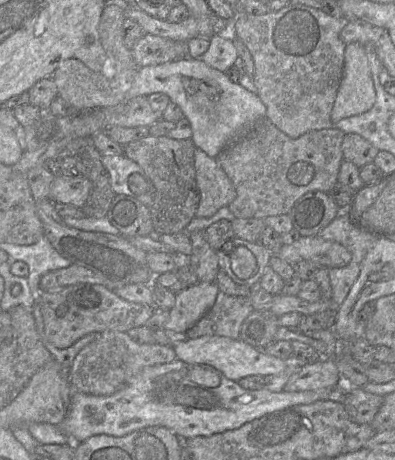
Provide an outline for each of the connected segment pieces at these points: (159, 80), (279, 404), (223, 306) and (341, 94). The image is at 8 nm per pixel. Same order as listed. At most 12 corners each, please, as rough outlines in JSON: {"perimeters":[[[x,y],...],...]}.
{"perimeters":[[[217,33],[200,59],[140,67],[126,100],[166,94],[216,158],[266,117],[225,75],[238,57]],[[176,359],[112,395],[74,391],[73,443],[150,426],[186,441],[338,389],[249,390]],[[219,291],[186,335],[240,339],[253,311],[249,297]],[[345,47],[331,112],[338,121],[369,111],[376,90],[366,48]]]}

